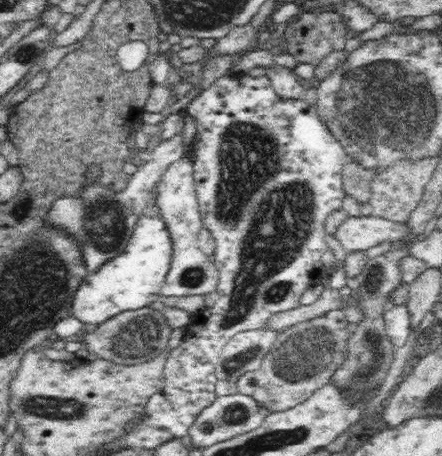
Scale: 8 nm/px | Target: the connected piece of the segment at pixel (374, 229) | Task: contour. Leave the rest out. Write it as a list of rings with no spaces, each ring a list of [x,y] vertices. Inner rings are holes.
[[[373,215],[347,218],[337,230],[336,239],[347,253],[357,254],[401,240],[407,226]]]

